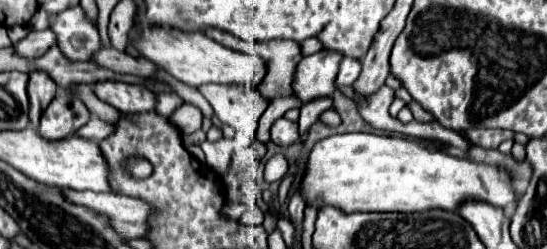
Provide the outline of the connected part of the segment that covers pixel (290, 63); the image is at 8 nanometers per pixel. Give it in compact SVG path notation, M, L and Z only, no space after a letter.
M209 29L209 33L205 35L233 51L241 51L265 59L267 77L265 83L261 83L257 89L263 97L275 99L275 97L293 95L295 69L303 59L303 51L301 45L297 45L297 41L265 41L265 45L257 45L257 43L241 41L237 37L229 37L229 33L217 33L217 29Z

